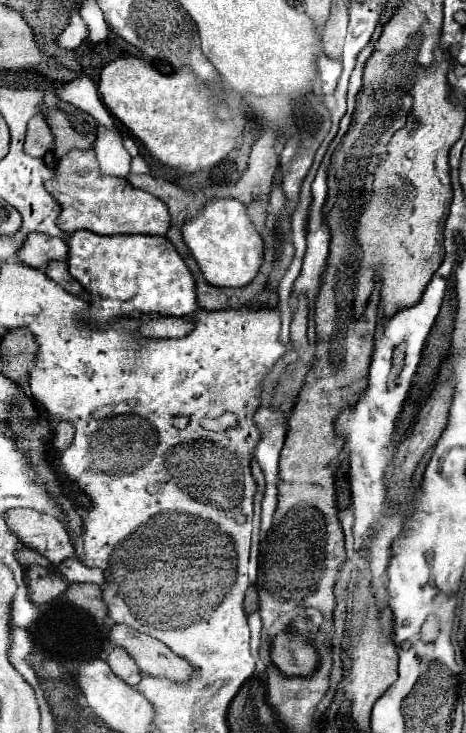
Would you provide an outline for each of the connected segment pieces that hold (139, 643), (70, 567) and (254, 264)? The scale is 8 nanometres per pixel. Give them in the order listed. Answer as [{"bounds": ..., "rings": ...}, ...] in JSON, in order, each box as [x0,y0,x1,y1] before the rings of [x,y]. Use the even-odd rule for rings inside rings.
[{"bounds":[108,623,190,681],"rings":[[[114,623],[110,627],[108,641],[114,647],[126,649],[142,673],[156,677],[170,677],[174,681],[184,681],[190,675],[190,665],[182,657],[174,655],[158,639],[144,635],[128,625]]]},{"bounds":[56,559,104,585],"rings":[[[66,559],[62,563],[56,565],[56,569],[62,573],[62,577],[66,577],[70,583],[96,583],[102,585],[104,583],[104,575],[100,569],[92,569],[86,567],[84,563],[80,563],[78,559]]]},{"bounds":[182,197,264,287],"rings":[[[234,197],[210,199],[198,215],[188,219],[182,227],[186,245],[192,251],[204,279],[216,287],[244,287],[256,277],[262,259],[264,243],[254,223],[248,217],[246,205]]]}]

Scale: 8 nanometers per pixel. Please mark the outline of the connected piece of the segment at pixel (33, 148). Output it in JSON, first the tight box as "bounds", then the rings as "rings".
{"bounds":[24,113,52,157],"rings":[[[38,113],[28,121],[24,153],[32,155],[32,157],[42,157],[50,147],[52,147],[52,133],[50,133],[44,117]]]}

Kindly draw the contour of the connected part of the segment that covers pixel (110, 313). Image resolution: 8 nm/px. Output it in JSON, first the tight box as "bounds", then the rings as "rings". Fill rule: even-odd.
{"bounds":[68,231,198,327],"rings":[[[78,231],[68,241],[68,271],[70,275],[90,293],[90,309],[88,321],[94,327],[102,327],[102,321],[108,323],[122,317],[132,315],[134,311],[142,315],[164,315],[164,317],[186,317],[198,309],[196,303],[196,283],[184,259],[178,255],[174,245],[166,237],[150,237],[150,235],[114,235],[102,237],[90,231]]]}

